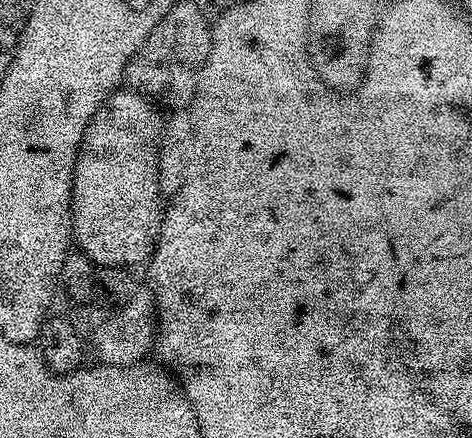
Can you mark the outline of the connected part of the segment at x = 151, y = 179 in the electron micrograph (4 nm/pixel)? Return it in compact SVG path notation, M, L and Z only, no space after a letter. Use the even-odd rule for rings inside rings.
M120 90L109 99L106 107L96 117L88 130L88 137L84 139L84 146L80 149L80 163L76 165L76 186L74 189L74 240L79 251L89 256L100 268L127 268L135 269L135 264L147 265L151 261L164 230L164 217L166 215L166 194L160 185L160 166L162 149L166 135L166 120L163 120L161 109L144 96L131 90Z

